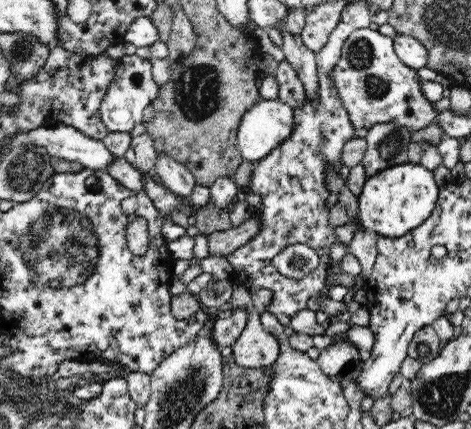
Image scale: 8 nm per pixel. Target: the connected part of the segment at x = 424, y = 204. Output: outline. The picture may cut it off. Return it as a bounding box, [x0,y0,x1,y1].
[358,162,439,238]

